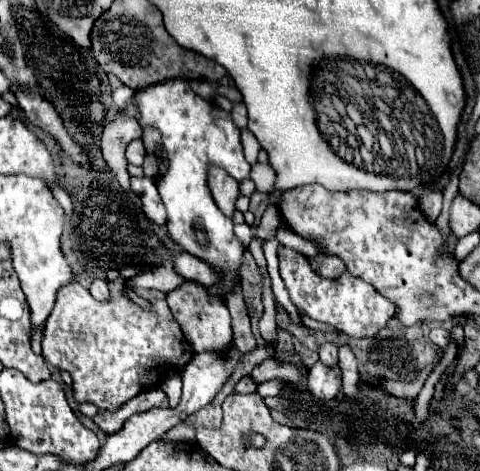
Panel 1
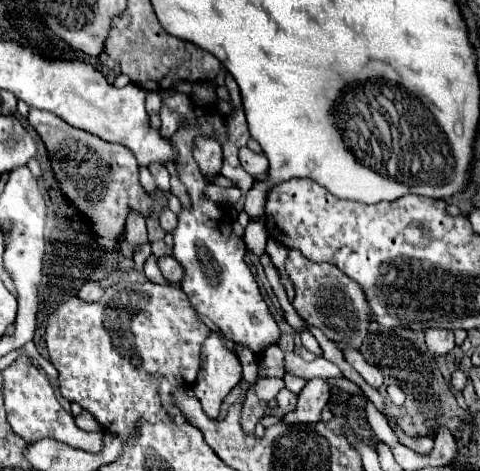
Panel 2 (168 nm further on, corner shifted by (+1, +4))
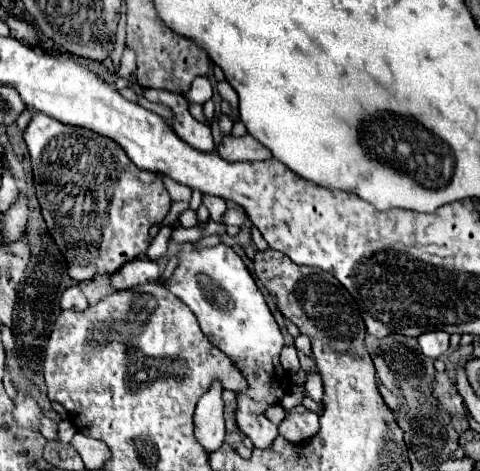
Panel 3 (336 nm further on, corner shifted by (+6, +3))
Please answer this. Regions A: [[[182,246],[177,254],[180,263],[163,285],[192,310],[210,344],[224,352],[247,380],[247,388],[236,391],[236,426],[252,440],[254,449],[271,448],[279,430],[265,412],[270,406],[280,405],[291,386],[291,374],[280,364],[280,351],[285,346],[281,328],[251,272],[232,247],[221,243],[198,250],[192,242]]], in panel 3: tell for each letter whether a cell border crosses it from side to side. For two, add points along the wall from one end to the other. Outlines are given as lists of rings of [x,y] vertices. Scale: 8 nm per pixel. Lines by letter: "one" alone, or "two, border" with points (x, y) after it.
A: one

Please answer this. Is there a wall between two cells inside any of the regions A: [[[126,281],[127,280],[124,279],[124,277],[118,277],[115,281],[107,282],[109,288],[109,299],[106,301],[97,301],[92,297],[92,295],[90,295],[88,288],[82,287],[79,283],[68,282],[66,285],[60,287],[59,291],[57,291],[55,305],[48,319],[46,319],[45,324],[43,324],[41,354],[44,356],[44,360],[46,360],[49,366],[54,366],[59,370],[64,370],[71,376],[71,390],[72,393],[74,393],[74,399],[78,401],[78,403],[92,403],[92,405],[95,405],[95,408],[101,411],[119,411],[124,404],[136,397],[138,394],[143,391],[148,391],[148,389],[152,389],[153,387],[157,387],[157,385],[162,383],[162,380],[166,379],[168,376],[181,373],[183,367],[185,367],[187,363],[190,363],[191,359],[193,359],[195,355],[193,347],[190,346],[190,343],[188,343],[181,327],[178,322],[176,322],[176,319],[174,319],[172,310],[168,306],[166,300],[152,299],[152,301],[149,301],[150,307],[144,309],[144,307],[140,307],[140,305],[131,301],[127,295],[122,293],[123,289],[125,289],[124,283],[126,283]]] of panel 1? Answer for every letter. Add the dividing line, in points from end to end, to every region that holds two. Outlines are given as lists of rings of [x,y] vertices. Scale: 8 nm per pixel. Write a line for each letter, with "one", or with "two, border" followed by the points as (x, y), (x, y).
A: one

